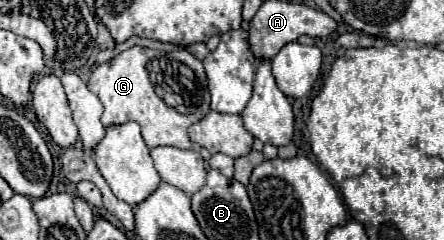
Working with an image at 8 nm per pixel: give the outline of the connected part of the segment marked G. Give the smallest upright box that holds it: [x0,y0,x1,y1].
[89,47,199,149]

